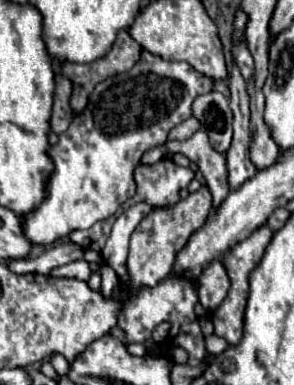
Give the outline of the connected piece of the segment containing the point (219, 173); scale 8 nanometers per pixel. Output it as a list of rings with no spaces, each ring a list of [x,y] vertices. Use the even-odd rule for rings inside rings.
[[[197,131],[187,141],[183,141],[181,153],[189,161],[197,163],[197,167],[203,173],[206,185],[212,195],[213,207],[217,209],[217,205],[229,195],[229,185],[225,181],[225,177],[227,177],[225,157],[209,145],[205,131]]]

